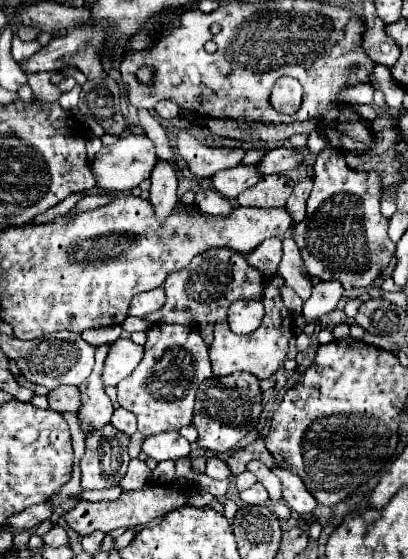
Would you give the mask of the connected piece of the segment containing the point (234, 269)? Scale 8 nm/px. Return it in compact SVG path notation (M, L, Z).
M212 247L212 249L196 255L186 269L170 273L164 281L164 291L166 291L164 309L156 315L150 315L148 319L158 321L158 323L178 323L178 325L198 327L202 323L226 321L228 319L228 307L234 301L250 301L250 299L258 301L262 297L262 291L264 291L264 281L262 281L260 271L256 267L250 267L242 253L238 253L234 249L228 249L228 247Z

